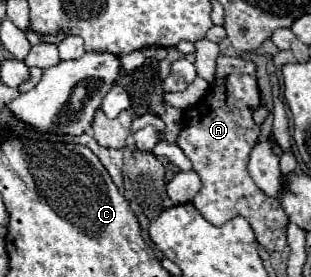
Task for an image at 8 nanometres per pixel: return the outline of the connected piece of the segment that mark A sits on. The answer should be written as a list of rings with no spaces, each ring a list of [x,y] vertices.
[[[219,57],[215,83],[209,87],[203,101],[183,115],[177,145],[191,159],[193,171],[201,177],[203,187],[193,199],[201,215],[213,225],[223,225],[241,215],[253,227],[261,247],[267,251],[283,251],[287,245],[289,219],[279,199],[265,195],[247,173],[247,159],[259,137],[259,125],[253,121],[253,109],[259,105],[257,65],[241,57]]]

